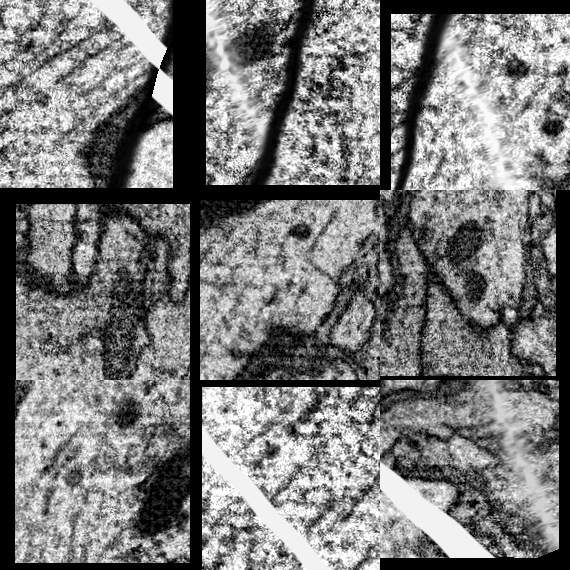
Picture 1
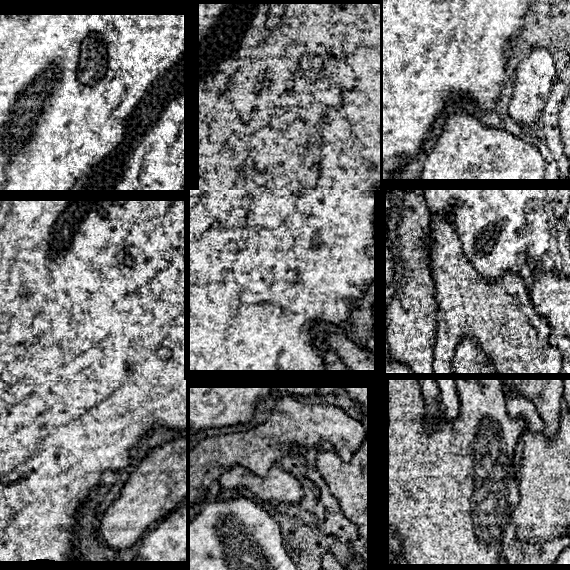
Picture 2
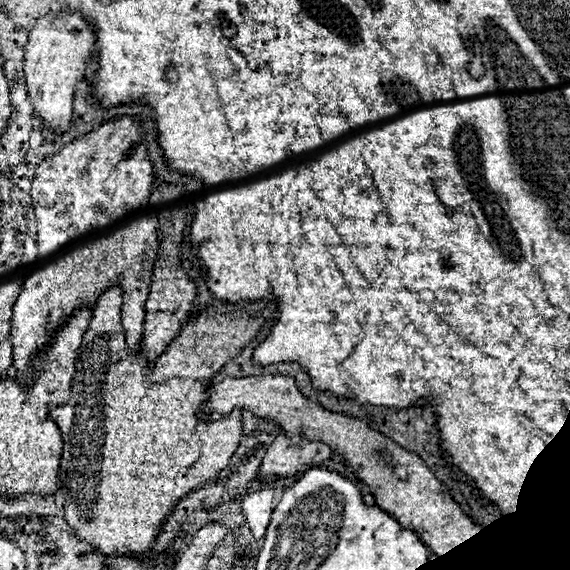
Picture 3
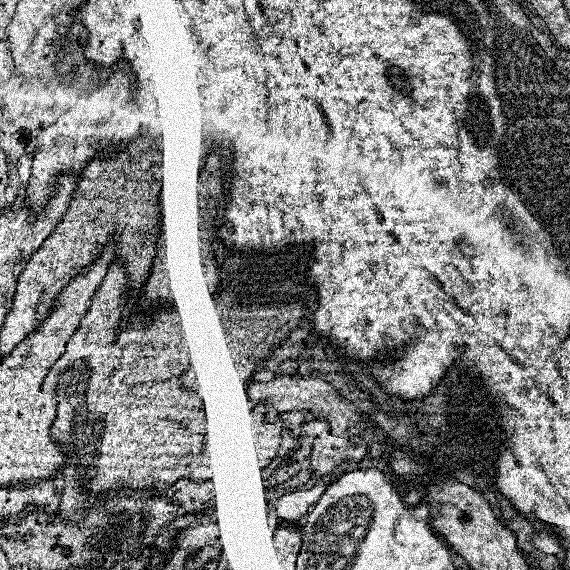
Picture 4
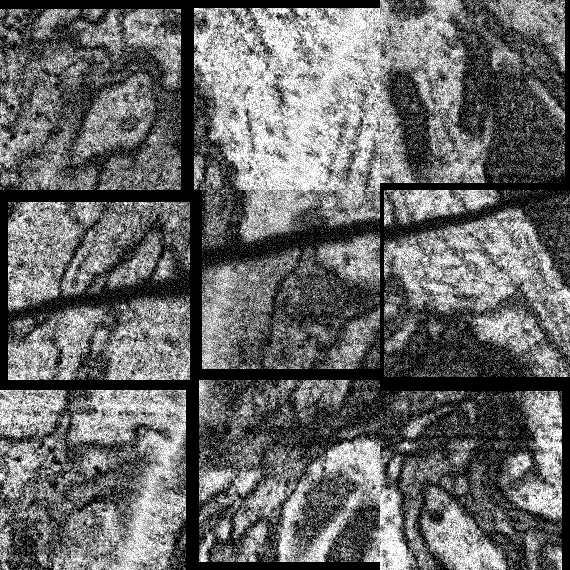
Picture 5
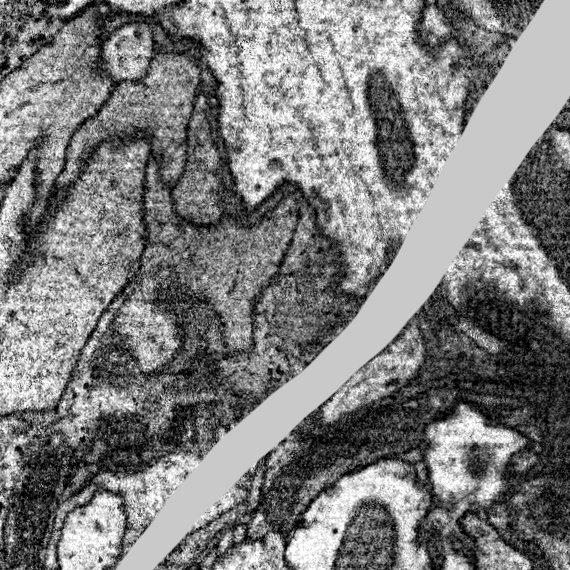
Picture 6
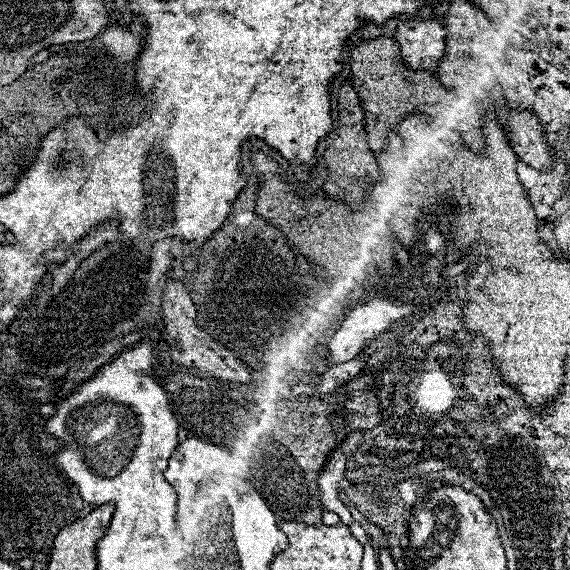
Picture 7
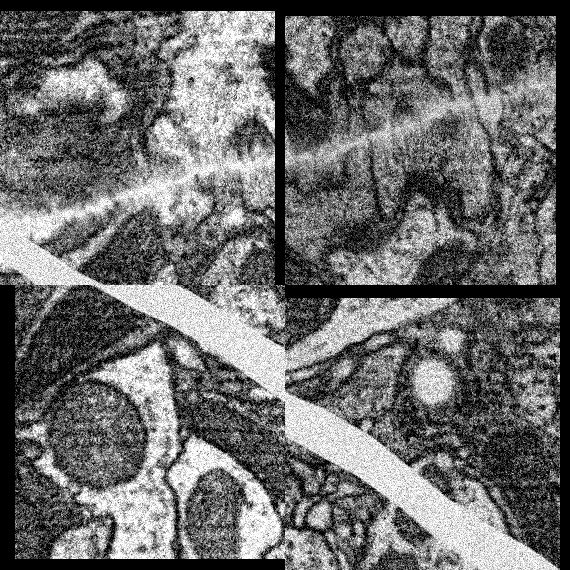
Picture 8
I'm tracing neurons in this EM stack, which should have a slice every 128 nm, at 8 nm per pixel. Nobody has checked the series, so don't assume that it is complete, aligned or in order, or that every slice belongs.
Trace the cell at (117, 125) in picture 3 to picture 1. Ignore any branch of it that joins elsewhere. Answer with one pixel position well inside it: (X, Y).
(468, 226)

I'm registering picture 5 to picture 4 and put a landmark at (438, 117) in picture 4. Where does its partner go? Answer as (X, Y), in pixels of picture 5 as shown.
(439, 127)

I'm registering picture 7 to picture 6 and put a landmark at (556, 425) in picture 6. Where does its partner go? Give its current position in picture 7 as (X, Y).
(37, 403)

